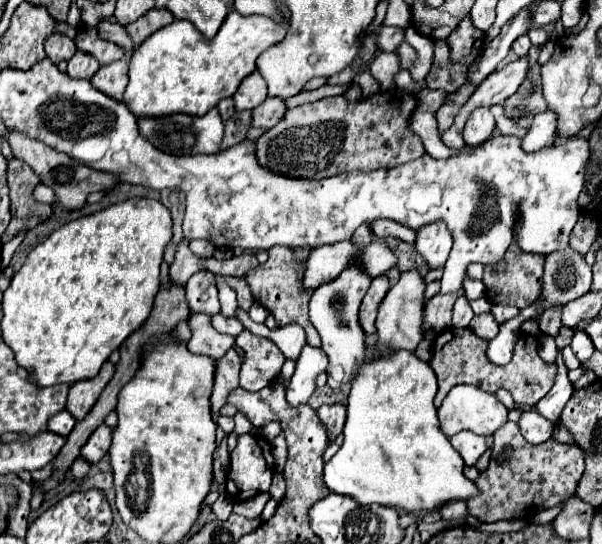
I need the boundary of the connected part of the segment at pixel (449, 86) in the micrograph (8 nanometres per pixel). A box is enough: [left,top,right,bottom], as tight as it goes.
[426,17,484,93]

